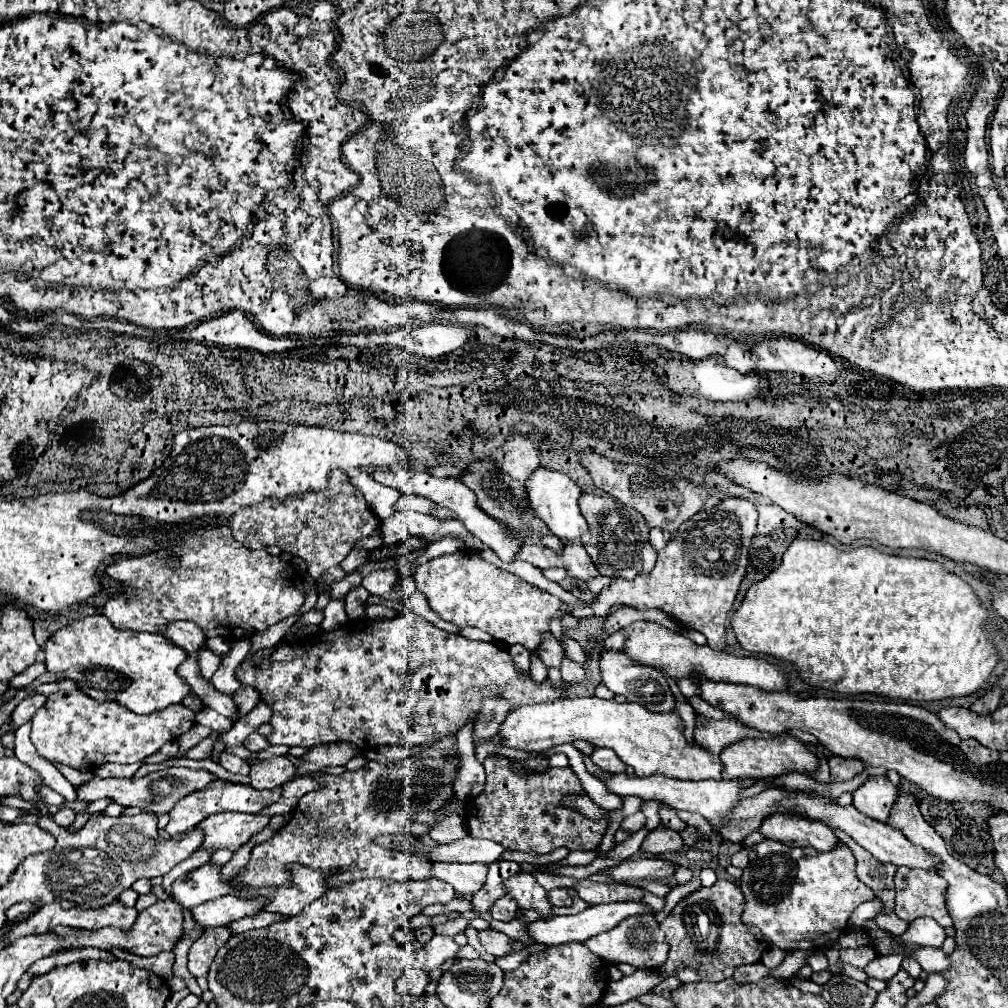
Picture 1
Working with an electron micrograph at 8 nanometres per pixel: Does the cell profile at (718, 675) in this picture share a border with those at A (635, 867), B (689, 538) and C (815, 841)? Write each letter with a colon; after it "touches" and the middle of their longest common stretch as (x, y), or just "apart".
A: apart
B: touches (714, 649)
C: apart

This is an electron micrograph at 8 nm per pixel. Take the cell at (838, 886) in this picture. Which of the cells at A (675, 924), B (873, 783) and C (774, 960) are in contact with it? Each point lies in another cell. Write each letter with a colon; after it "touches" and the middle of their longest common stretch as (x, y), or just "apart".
A: touches (742, 916)
B: apart
C: touches (779, 947)

